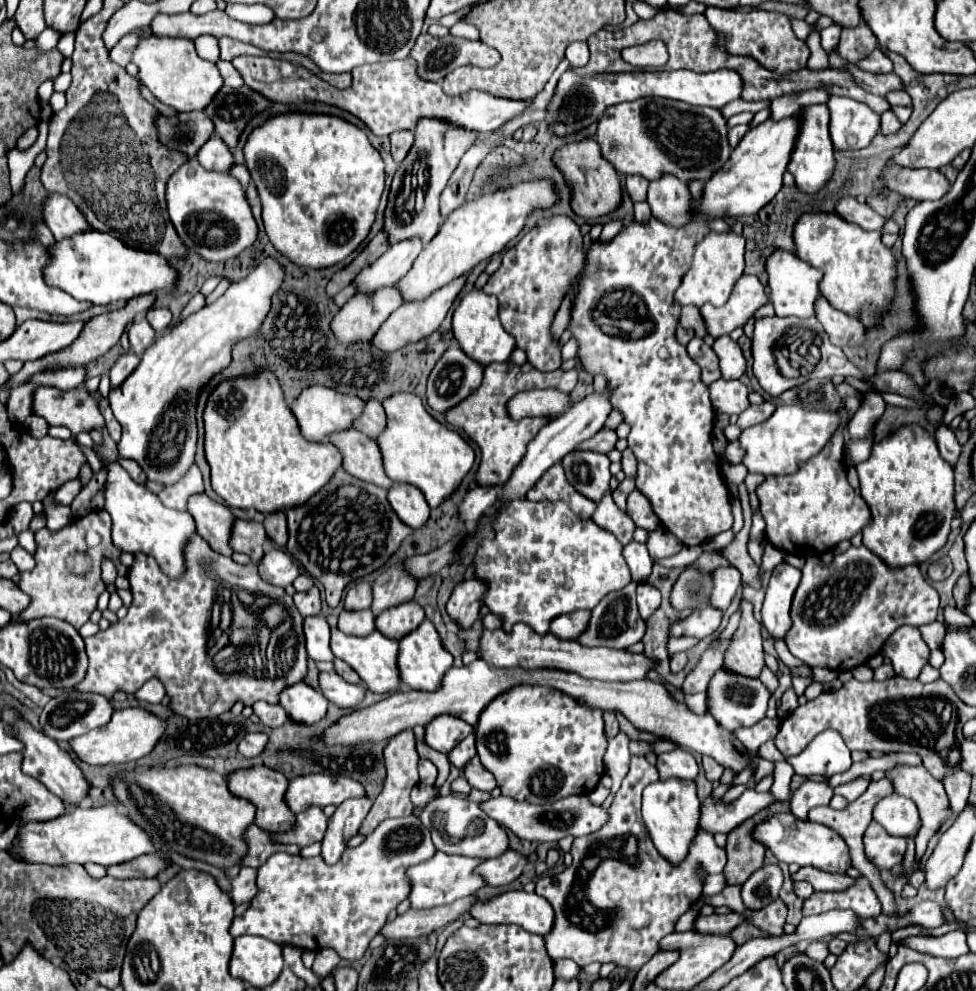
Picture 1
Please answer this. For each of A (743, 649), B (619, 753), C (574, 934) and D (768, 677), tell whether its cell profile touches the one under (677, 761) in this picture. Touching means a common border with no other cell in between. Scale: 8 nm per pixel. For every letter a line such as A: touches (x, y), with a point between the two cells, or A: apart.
A: apart
B: apart
C: touches (658, 771)
D: apart

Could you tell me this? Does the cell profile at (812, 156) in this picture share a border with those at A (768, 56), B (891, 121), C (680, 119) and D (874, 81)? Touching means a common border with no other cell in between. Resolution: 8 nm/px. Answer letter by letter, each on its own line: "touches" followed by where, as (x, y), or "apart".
A: apart
B: apart
C: apart
D: apart

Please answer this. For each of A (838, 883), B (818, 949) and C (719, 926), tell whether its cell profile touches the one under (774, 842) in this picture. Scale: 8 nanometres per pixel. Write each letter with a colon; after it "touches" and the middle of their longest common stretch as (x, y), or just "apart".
A: touches (823, 870)
B: apart
C: apart

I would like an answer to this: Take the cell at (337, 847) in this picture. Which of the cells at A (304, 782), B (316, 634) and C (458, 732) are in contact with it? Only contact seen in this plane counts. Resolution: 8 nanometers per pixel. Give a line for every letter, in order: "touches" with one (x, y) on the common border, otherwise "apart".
A: touches (351, 798)
B: apart
C: apart

